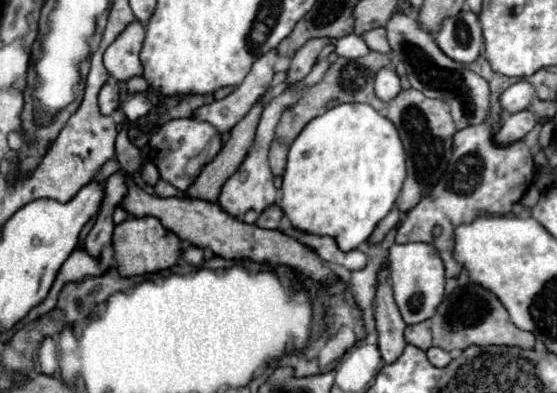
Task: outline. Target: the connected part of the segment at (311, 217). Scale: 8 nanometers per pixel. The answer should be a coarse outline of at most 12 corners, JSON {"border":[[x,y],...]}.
{"border":[[364,103],[288,151],[294,229],[358,249],[404,183],[396,127]]}

